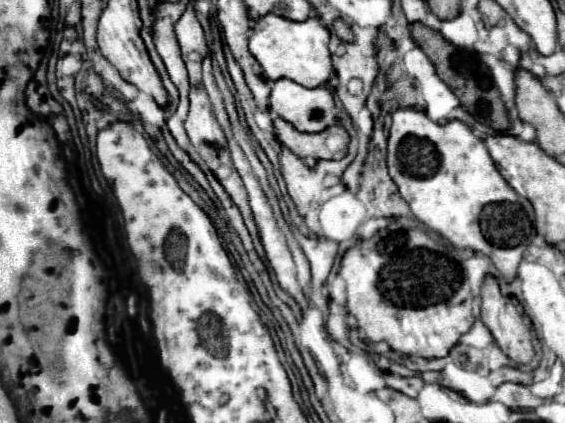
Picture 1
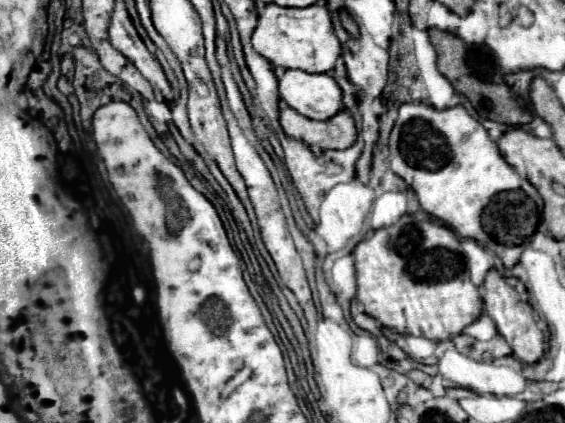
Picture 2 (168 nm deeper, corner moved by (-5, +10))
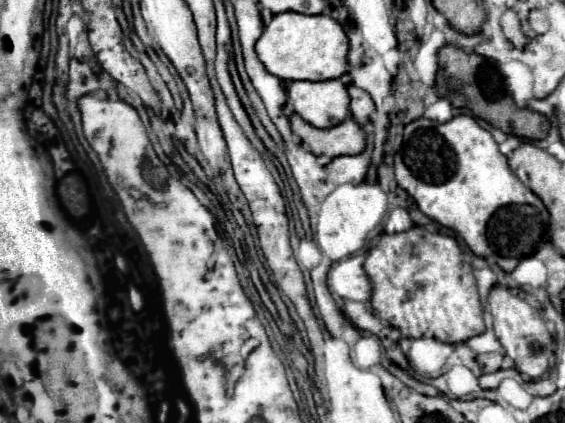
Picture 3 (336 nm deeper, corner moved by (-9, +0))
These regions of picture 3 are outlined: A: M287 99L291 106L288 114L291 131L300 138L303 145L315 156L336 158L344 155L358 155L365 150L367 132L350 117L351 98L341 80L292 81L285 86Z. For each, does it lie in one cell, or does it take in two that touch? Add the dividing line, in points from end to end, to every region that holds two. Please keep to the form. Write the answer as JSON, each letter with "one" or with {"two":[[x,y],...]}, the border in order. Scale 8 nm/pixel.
{"A":{"two":[[291,112],[295,112],[315,127],[321,128],[337,125],[346,117],[349,117]]}}

